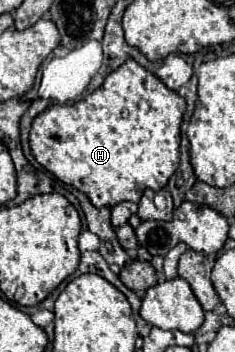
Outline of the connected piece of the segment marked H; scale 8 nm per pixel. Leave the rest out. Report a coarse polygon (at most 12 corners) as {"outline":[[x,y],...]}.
{"outline":[[127,60],[37,114],[31,152],[97,208],[161,190],[185,100]]}

